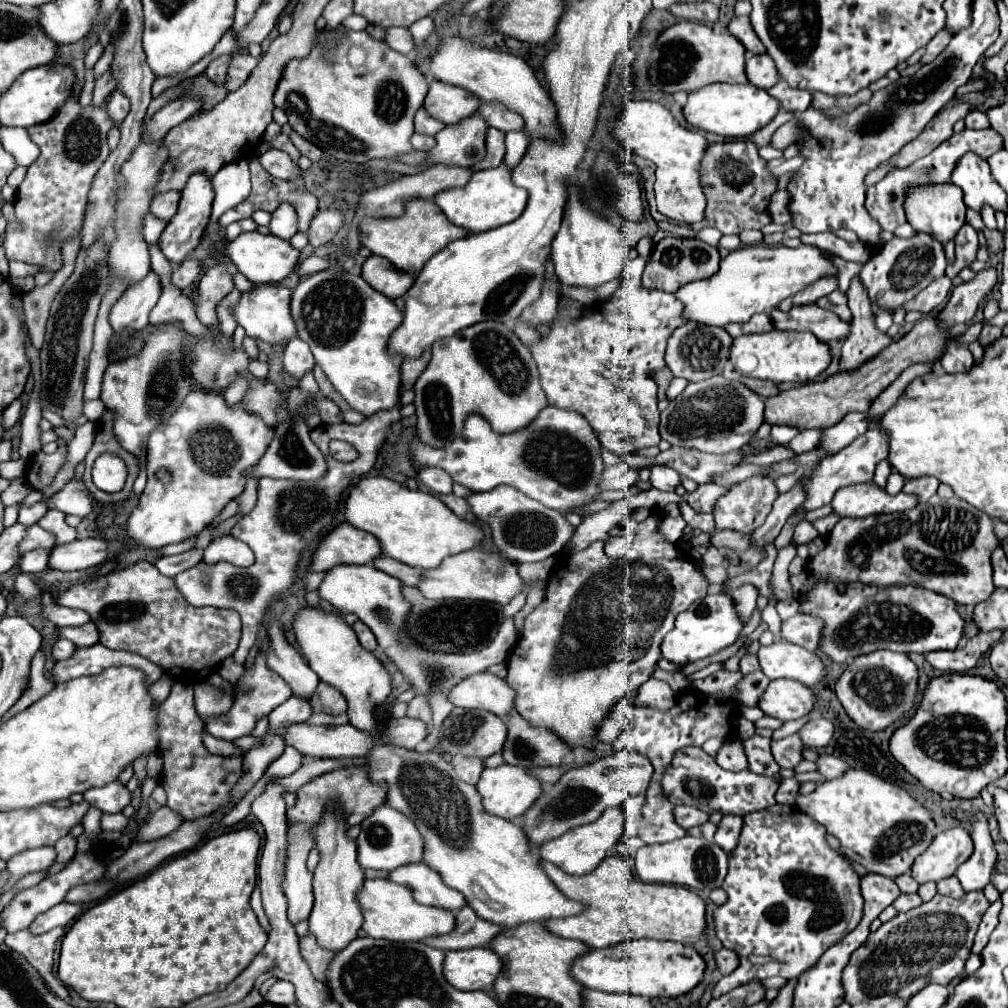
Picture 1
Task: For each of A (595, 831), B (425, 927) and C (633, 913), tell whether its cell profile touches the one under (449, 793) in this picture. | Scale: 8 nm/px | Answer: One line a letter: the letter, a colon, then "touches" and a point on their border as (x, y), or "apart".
A: touches (538, 854)
B: apart
C: touches (563, 895)

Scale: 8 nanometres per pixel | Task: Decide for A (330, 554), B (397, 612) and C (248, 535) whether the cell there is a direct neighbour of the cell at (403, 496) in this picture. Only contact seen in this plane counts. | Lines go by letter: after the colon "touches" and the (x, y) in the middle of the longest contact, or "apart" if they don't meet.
A: touches (368, 532)
B: apart
C: touches (359, 479)

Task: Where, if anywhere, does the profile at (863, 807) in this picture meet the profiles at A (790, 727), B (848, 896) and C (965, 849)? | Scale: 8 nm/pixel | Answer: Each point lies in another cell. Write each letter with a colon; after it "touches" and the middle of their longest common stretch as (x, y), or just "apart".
A: apart
B: touches (812, 818)
C: touches (922, 852)

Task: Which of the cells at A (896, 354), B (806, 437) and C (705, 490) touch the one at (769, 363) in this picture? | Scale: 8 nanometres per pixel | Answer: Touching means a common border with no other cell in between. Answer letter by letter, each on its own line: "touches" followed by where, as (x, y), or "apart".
A: touches (758, 378)
B: apart
C: apart

